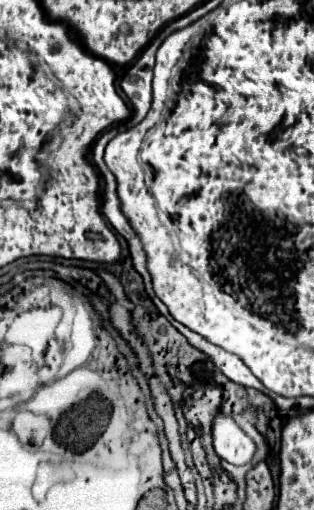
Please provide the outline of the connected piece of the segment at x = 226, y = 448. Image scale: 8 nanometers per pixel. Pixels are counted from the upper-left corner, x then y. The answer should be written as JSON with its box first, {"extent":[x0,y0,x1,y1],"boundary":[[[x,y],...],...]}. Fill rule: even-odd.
{"extent":[212,415,256,465],"boundary":[[[216,415],[212,423],[214,449],[220,459],[226,459],[234,465],[246,465],[256,453],[256,443],[244,435],[244,431],[232,421],[232,417]]]}

